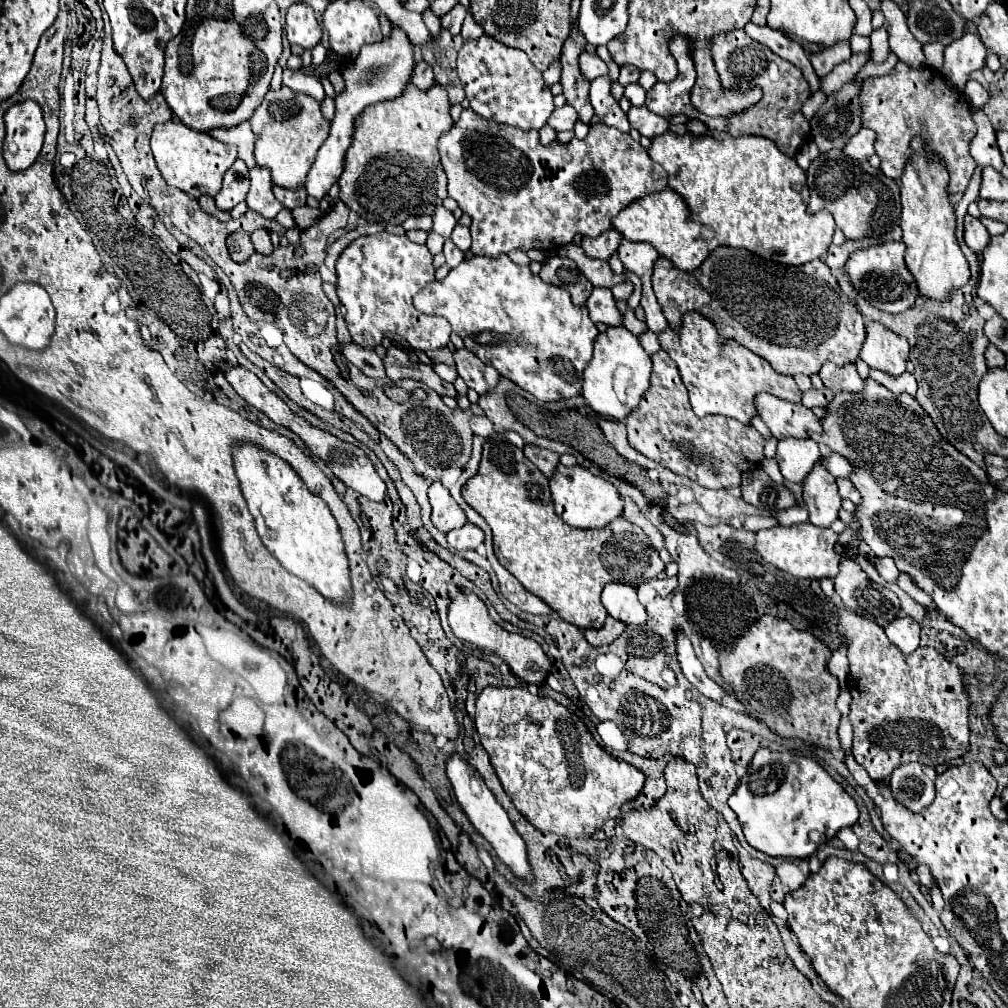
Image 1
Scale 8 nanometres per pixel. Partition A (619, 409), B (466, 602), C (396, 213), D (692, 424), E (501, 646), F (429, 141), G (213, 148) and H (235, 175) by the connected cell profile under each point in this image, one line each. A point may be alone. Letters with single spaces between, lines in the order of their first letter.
A
B E
C F
D
G
H

